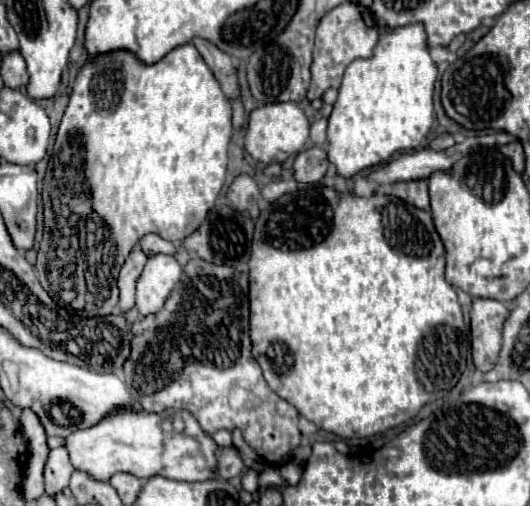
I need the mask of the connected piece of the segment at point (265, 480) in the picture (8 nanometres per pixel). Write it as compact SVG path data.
M268 468L259 475L259 485L262 487L279 487L285 483L279 468Z

